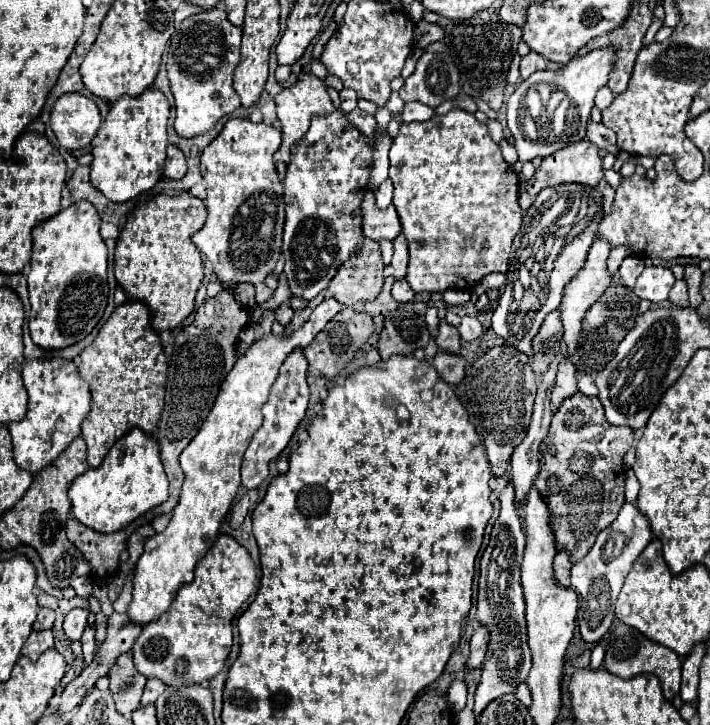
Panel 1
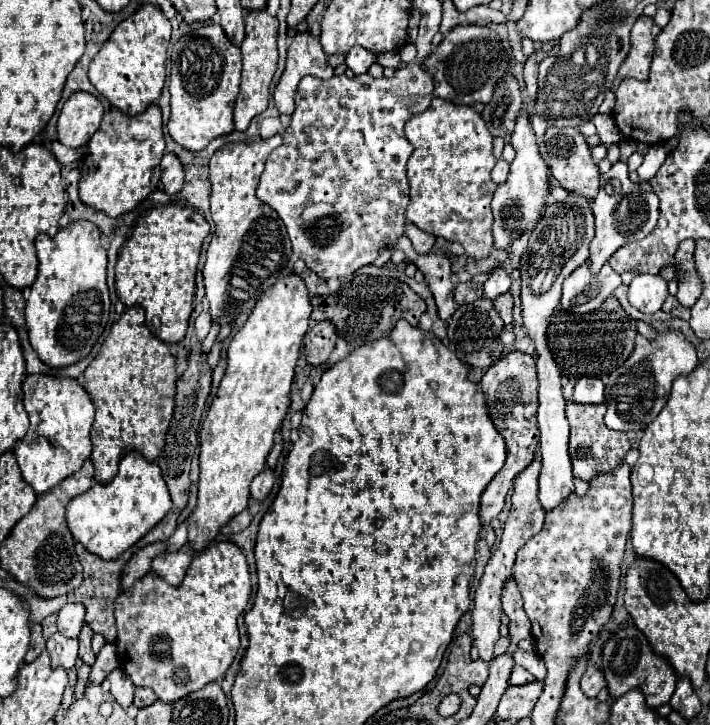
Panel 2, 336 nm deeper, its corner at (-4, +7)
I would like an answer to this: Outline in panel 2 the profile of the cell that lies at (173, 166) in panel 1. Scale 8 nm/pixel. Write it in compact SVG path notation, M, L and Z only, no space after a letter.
M164 154L162 162L160 162L160 182L162 182L162 190L166 194L178 194L182 190L184 184L184 168L180 164L180 160L174 154Z

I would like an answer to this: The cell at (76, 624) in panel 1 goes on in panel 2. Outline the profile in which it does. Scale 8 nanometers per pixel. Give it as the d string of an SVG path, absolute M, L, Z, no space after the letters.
M66 604L58 612L58 632L66 638L78 638L80 628L84 624L84 606L82 604Z

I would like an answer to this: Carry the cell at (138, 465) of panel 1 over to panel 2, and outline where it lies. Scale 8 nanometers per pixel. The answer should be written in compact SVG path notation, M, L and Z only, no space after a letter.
M130 452L122 458L120 470L110 484L94 484L88 492L68 502L66 524L74 540L88 552L104 560L114 560L148 534L170 508L172 500L158 464L148 462L138 452Z

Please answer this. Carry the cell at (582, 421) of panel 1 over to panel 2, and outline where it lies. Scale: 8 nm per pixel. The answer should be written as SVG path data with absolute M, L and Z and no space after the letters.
M566 404L566 418L570 422L570 458L574 466L574 476L590 482L600 472L614 470L626 456L626 452L632 448L628 442L628 436L624 432L616 432L606 428L604 424L604 404Z

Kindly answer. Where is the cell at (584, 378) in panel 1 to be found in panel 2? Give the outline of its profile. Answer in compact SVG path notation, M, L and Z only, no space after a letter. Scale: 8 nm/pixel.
M580 378L574 386L572 402L576 404L602 404L604 384L600 378Z

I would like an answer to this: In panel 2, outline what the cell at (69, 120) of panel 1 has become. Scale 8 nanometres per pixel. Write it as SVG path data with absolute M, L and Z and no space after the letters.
M74 92L62 106L58 116L58 142L66 148L86 146L98 130L104 108L102 102L88 92Z

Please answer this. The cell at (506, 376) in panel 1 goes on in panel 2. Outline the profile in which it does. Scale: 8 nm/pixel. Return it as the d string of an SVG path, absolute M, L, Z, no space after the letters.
M512 352L500 358L496 364L492 364L480 382L482 390L488 398L490 416L494 420L494 426L498 432L502 432L506 446L508 446L508 458L502 470L492 478L492 482L482 492L480 500L480 520L482 528L490 530L490 522L502 512L504 498L508 490L514 484L514 478L536 458L538 448L538 426L536 426L536 408L538 408L538 378L536 378L536 360L522 352Z

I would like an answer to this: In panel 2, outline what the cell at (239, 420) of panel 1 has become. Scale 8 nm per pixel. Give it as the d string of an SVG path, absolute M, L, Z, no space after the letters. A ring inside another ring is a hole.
M292 272L262 294L246 324L230 342L228 368L200 434L198 506L188 522L188 540L196 552L202 552L220 528L246 508L250 482L266 468L266 456L274 446L274 434L290 408L294 368L312 311L304 280ZM194 518L198 518L198 526Z

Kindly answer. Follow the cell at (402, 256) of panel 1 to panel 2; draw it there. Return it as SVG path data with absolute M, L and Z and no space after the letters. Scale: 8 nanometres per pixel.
M406 224L406 236L410 238L410 242L412 242L412 246L414 246L414 250L416 250L418 254L432 252L434 242L436 242L436 238L434 238L432 234L416 228L414 224Z

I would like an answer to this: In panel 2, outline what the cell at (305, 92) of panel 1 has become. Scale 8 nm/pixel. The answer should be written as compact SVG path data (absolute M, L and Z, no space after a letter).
M308 30L300 32L294 36L292 44L288 46L288 62L286 70L274 90L274 102L276 108L282 114L292 114L294 112L294 92L298 82L304 76L316 76L316 78L332 78L334 68L328 64L326 54L318 42Z

